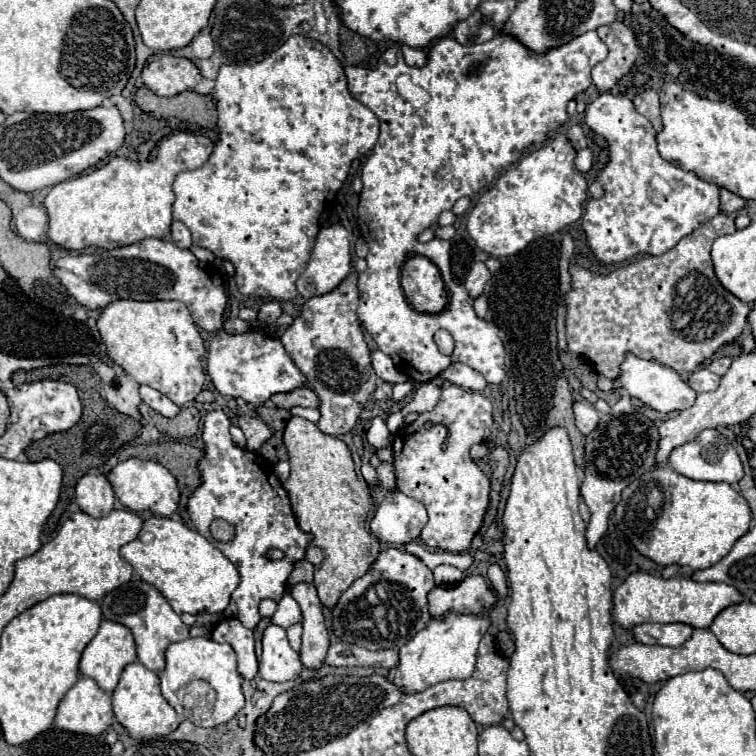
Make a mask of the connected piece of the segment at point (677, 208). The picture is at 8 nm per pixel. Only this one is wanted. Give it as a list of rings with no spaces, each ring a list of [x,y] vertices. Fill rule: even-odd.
[[[609,92],[601,94],[597,100],[593,100],[587,106],[585,124],[595,134],[601,134],[609,144],[609,162],[597,174],[597,180],[603,184],[605,194],[600,199],[590,199],[587,212],[591,214],[583,214],[581,218],[581,226],[587,234],[587,242],[599,260],[613,264],[633,258],[637,254],[653,254],[653,256],[665,254],[683,236],[691,234],[695,228],[699,228],[703,222],[707,222],[719,212],[719,186],[703,180],[695,172],[685,172],[673,166],[671,162],[663,160],[657,152],[657,140],[651,122],[635,110],[633,102],[627,96],[609,94]]]

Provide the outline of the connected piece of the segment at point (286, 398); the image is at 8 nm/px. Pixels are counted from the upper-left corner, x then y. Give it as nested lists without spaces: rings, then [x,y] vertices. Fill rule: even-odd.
[[[297,388],[293,392],[287,392],[287,394],[275,394],[271,398],[271,402],[277,406],[277,408],[285,408],[285,410],[291,410],[293,406],[305,406],[305,408],[319,408],[319,396],[311,390],[311,388]]]

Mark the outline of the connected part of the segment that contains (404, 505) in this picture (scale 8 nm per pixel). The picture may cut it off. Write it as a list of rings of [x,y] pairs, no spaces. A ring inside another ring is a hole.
[[[393,488],[379,504],[369,526],[381,542],[407,544],[421,534],[425,524],[425,506],[419,500],[413,500],[411,496],[405,496],[401,490]]]

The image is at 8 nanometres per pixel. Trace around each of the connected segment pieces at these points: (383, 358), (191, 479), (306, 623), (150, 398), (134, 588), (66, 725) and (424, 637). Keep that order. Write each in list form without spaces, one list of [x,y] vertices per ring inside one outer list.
[[[379,348],[371,350],[371,360],[373,360],[373,370],[375,370],[375,374],[377,374],[381,380],[385,380],[385,382],[389,382],[389,384],[407,382],[407,376],[401,374],[401,372],[395,368],[393,360],[391,360],[387,354],[383,354]]]
[[[167,440],[167,442],[149,444],[149,446],[127,446],[121,452],[121,460],[127,460],[127,458],[157,460],[159,464],[169,468],[169,472],[173,472],[173,476],[179,480],[183,504],[189,500],[189,496],[201,484],[199,460],[203,456],[205,456],[203,450],[193,448],[189,444],[183,444],[179,440]]]
[[[301,582],[291,588],[291,594],[303,612],[301,662],[305,668],[319,668],[325,660],[331,642],[329,642],[329,630],[325,626],[323,606],[317,596],[317,588],[309,582]]]
[[[141,386],[139,394],[141,394],[141,400],[147,406],[151,406],[153,410],[157,410],[159,414],[163,414],[167,418],[173,418],[179,412],[179,406],[175,406],[167,396],[163,396],[161,392],[157,392],[157,390],[149,388],[149,386]]]
[[[139,578],[117,588],[115,592],[107,594],[101,600],[101,610],[107,620],[121,622],[133,632],[135,644],[137,644],[137,658],[143,666],[147,666],[153,672],[165,670],[165,650],[169,644],[189,638],[189,628],[181,622],[179,614],[173,612],[171,604],[165,600],[165,596],[161,596],[161,592],[157,592],[153,586],[149,586],[147,582],[143,582]]]
[[[81,676],[77,684],[63,696],[55,716],[57,728],[89,736],[99,736],[111,726],[111,722],[111,696],[89,676]]]
[[[447,612],[443,618],[433,618],[399,650],[399,672],[395,672],[393,682],[407,692],[421,692],[437,682],[469,678],[477,664],[477,646],[489,626],[489,616]]]

